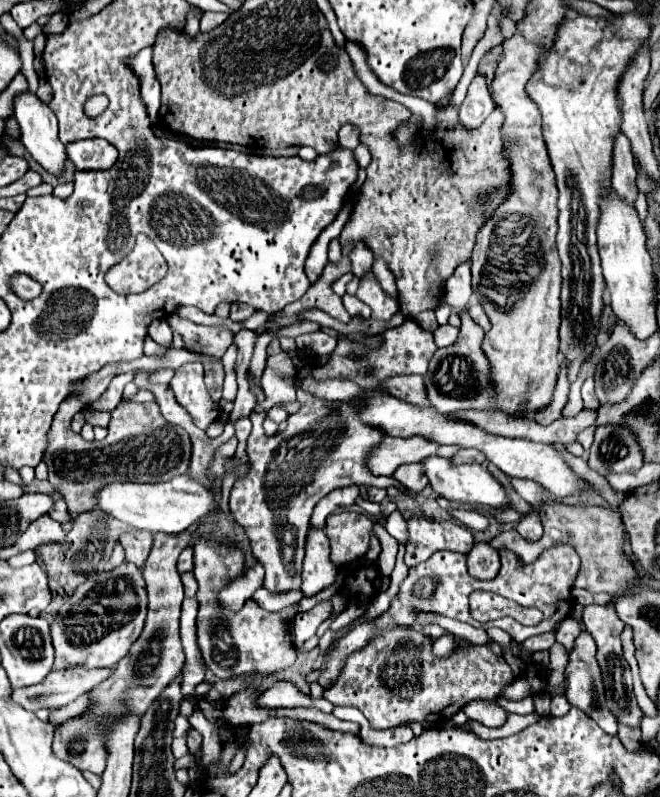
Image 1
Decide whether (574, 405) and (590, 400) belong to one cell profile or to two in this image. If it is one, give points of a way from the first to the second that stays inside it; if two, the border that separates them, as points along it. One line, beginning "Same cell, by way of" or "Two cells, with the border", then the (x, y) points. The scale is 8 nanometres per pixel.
Two cells, with the border (585, 408), (581, 396), (581, 387), (584, 381), (587, 379), (587, 377), (590, 375)

